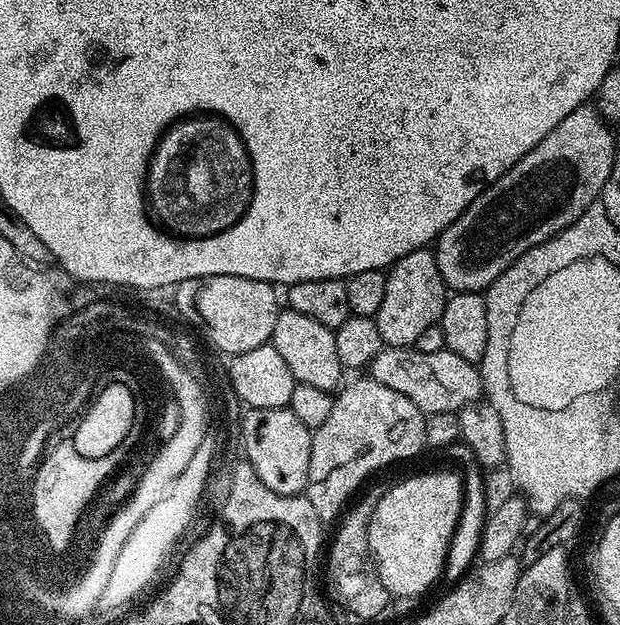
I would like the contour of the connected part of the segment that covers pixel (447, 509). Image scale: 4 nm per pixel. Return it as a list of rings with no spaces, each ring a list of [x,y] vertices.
[[[420,473],[417,477],[408,477],[396,486],[385,488],[378,507],[368,528],[368,542],[372,552],[372,562],[376,565],[382,583],[388,588],[392,597],[419,598],[436,580],[441,580],[445,566],[445,557],[460,517],[461,502],[465,490],[462,488],[462,477],[456,473]]]

